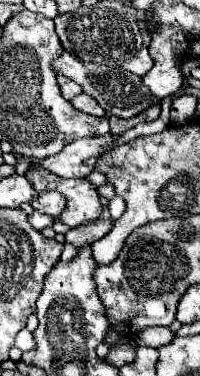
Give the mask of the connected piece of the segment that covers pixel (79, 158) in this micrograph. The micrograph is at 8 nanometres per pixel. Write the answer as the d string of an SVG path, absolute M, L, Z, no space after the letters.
M112 134L102 136L102 138L74 140L72 144L66 144L62 152L48 156L44 160L32 162L30 168L44 168L62 178L84 178L94 170L96 160L110 146L112 140L114 140Z

